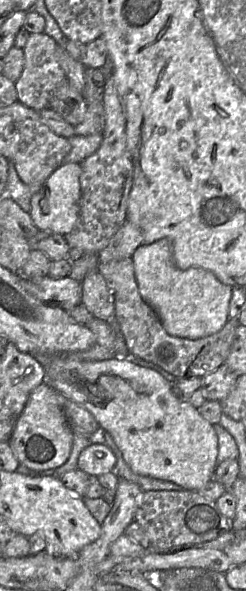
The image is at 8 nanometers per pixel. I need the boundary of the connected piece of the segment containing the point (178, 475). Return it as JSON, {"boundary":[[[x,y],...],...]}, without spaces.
{"boundary":[[[35,355],[45,368],[44,382],[65,398],[88,410],[101,428],[109,432],[124,461],[138,475],[174,482],[184,489],[198,491],[214,478],[217,466],[218,437],[196,407],[182,402],[172,383],[158,372],[126,359],[86,361],[68,359],[65,355]]]}

